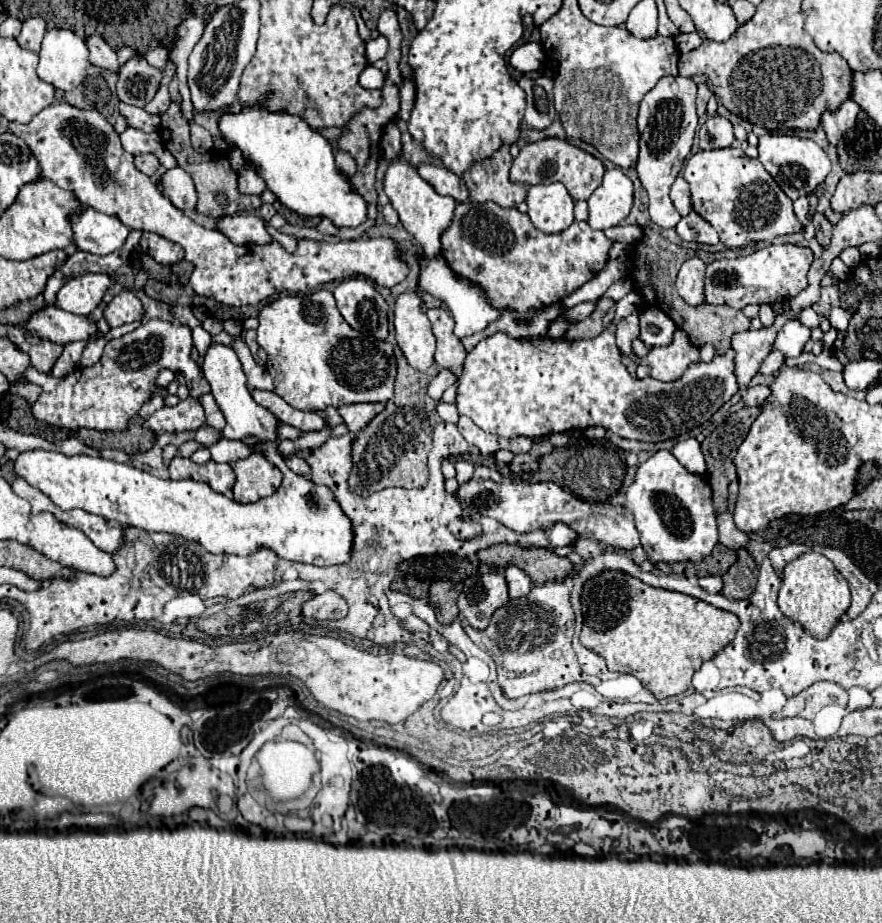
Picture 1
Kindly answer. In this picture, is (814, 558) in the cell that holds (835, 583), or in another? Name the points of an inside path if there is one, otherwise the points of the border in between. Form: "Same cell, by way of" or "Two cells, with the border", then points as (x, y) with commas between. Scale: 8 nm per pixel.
Same cell, by way of (820, 581)

